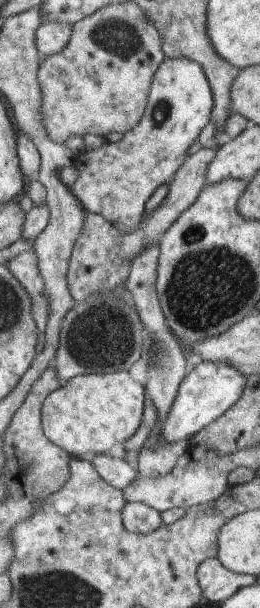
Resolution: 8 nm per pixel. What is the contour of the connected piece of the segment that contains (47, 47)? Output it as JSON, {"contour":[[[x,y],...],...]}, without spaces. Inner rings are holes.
{"contour":[[[58,22],[42,24],[36,32],[36,46],[42,56],[42,62],[62,54],[72,40],[72,32],[74,32],[72,24],[58,24]]]}

